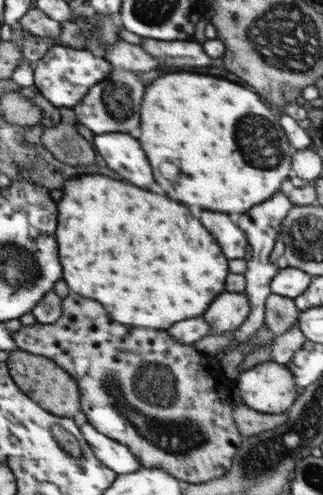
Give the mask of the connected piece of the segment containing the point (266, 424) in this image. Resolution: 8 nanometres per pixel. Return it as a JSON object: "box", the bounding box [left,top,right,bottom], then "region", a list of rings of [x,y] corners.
{"box":[234,404,288,436],"region":[[[244,404],[235,407],[234,415],[236,425],[243,436],[256,436],[266,431],[274,432],[288,423],[288,411],[276,415],[266,414]]]}

